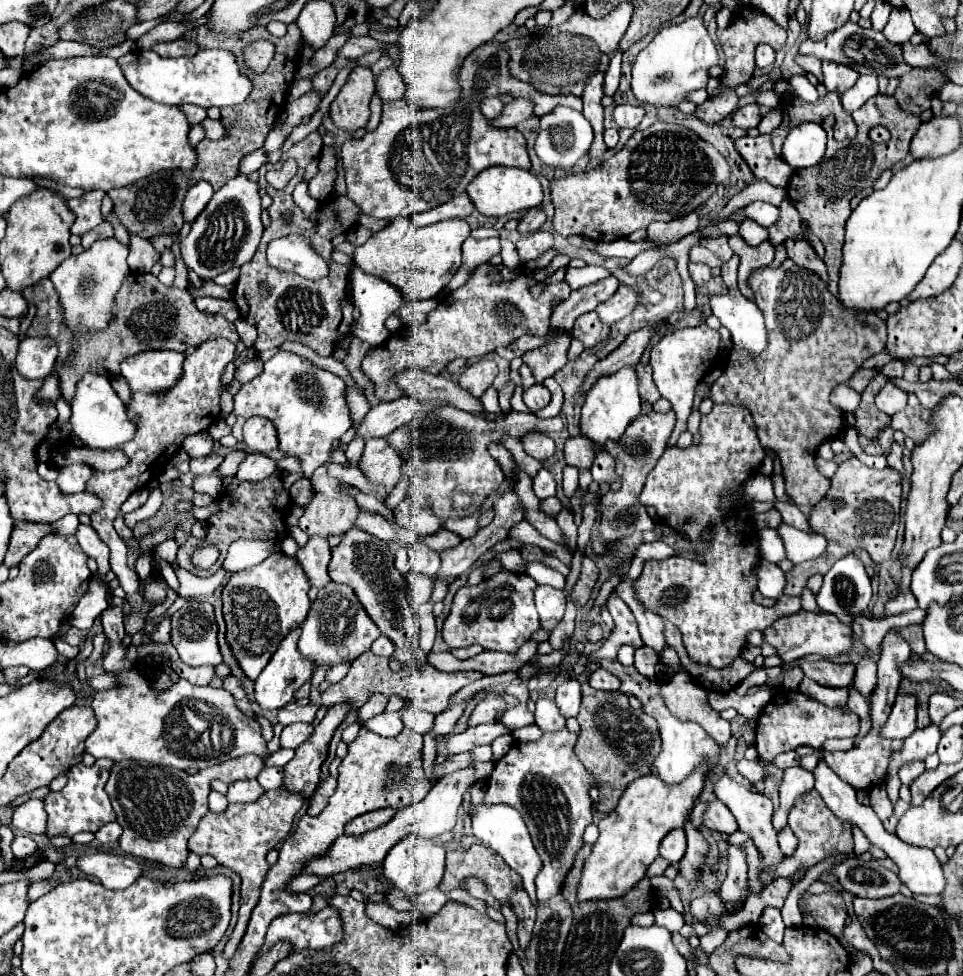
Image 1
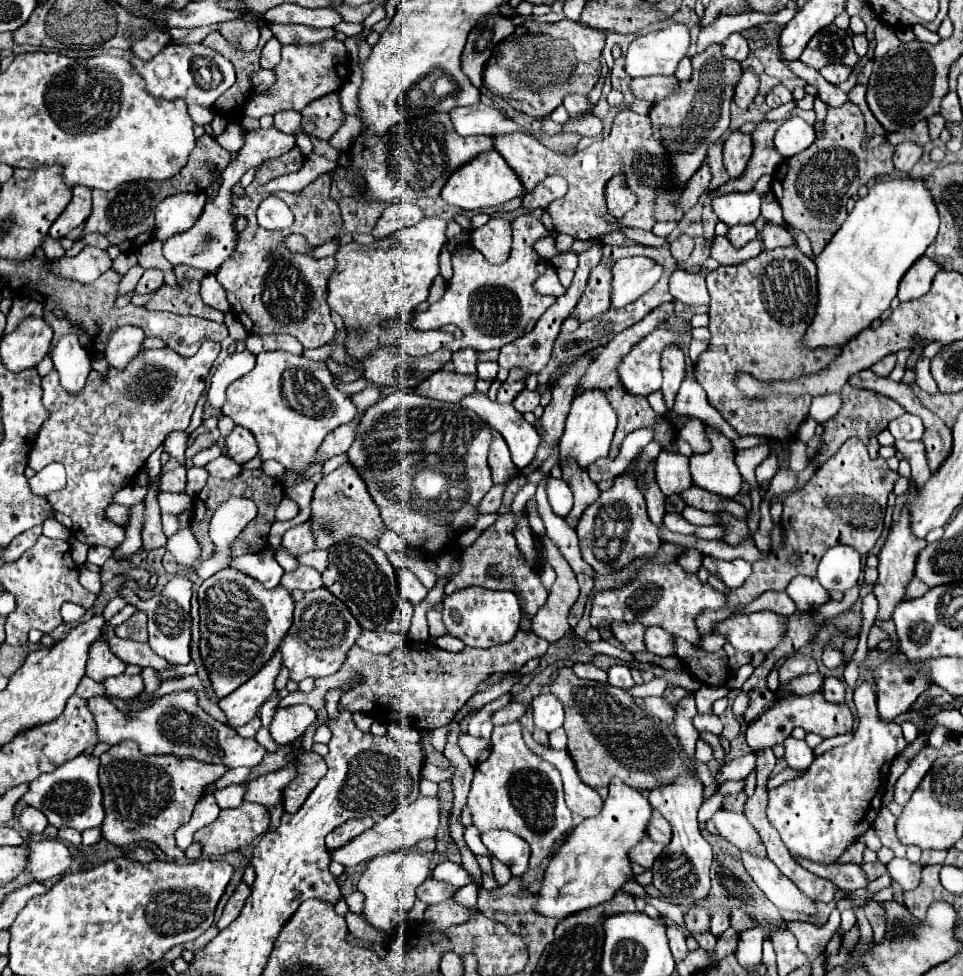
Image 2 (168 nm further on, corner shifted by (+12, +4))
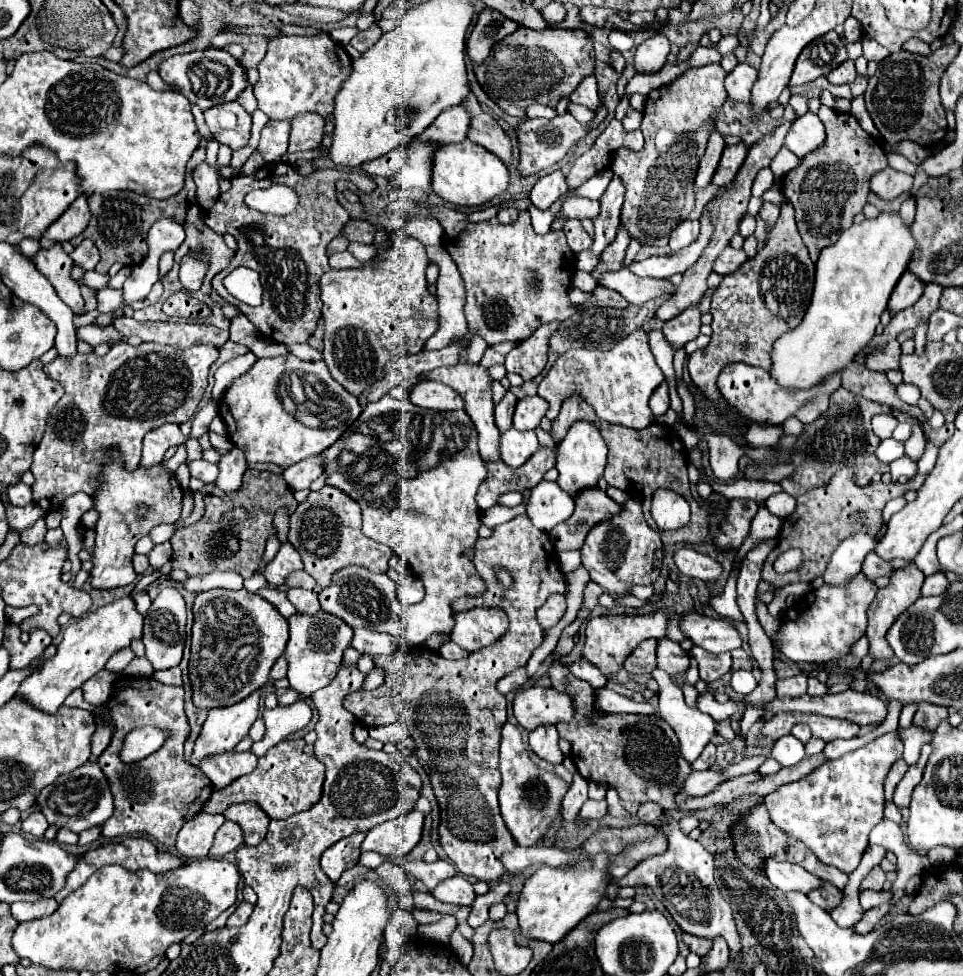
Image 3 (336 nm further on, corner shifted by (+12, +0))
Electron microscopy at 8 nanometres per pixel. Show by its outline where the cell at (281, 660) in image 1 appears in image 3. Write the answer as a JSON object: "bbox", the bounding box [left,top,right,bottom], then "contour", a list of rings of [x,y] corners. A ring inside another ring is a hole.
{"bbox":[190,689,262,765],"contour":[[[262,689],[230,707],[218,707],[208,713],[208,719],[196,739],[190,763],[198,765],[202,757],[234,749],[244,739],[258,717],[258,701]]]}

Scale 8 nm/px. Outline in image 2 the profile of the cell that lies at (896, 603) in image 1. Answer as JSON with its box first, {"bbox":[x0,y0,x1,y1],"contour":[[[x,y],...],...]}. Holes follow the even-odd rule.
{"bbox":[904,579,928,599],"contour":[[[912,579],[912,581],[910,581],[910,585],[908,585],[908,589],[906,589],[906,597],[904,597],[904,599],[922,597],[926,591],[928,591],[928,585],[924,585],[922,581],[916,581],[916,579]]]}

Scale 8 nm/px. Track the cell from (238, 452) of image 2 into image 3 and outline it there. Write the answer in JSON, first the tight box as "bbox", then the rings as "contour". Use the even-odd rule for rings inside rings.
{"bbox":[216,447,248,491],"contour":[[[234,447],[230,449],[226,455],[222,455],[220,463],[220,475],[216,479],[216,485],[224,491],[234,491],[242,485],[242,477],[248,469],[248,463],[246,463],[246,457],[244,457],[244,451],[240,447]]]}

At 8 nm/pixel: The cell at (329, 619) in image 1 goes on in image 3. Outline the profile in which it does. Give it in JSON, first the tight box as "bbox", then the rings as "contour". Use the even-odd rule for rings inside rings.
{"bbox":[286,611,354,695],"contour":[[[318,611],[316,615],[294,613],[290,619],[290,639],[286,645],[286,659],[288,659],[288,675],[290,687],[300,691],[302,695],[312,695],[314,691],[326,687],[338,673],[344,649],[350,647],[354,629],[344,625],[344,621],[328,611]]]}

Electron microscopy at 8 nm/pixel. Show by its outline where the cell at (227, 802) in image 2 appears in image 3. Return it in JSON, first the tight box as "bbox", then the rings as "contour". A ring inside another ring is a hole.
{"bbox":[176,811,224,859],"contour":[[[200,811],[194,819],[190,819],[178,833],[176,849],[186,859],[202,859],[208,855],[212,847],[214,833],[224,823],[222,815],[208,815]]]}

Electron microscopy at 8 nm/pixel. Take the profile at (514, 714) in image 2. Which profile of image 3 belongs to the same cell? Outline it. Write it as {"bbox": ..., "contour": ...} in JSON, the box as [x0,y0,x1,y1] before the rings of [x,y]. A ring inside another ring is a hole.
{"bbox":[514,687,572,731],"contour":[[[530,687],[516,695],[514,717],[528,731],[536,725],[556,725],[558,721],[572,719],[572,699],[564,693],[556,693],[554,689]]]}

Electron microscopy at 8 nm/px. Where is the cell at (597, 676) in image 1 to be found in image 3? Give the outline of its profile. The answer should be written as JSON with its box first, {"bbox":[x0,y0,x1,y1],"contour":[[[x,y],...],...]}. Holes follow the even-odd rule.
{"bbox":[568,659,606,689],"contour":[[[580,659],[580,661],[572,663],[568,669],[570,669],[570,673],[572,673],[574,677],[588,681],[588,683],[590,683],[592,687],[596,687],[596,689],[600,689],[600,687],[606,685],[606,677],[604,677],[602,671],[600,671],[596,665],[592,665],[590,661]]]}

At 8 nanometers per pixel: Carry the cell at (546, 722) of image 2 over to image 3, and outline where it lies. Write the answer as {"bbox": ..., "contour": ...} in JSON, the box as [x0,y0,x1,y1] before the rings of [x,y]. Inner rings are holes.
{"bbox":[530,725,564,763],"contour":[[[540,725],[530,731],[530,749],[546,759],[548,763],[562,763],[564,755],[558,747],[558,731],[556,725]]]}

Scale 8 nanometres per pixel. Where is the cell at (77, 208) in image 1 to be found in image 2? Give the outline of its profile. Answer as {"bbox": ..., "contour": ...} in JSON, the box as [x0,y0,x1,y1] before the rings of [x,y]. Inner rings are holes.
{"bbox":[48,187,90,239],"contour":[[[74,187],[72,189],[72,201],[68,203],[68,207],[64,209],[64,213],[54,221],[52,229],[48,231],[50,237],[58,239],[58,237],[64,237],[66,233],[70,233],[72,229],[76,229],[78,225],[82,225],[88,215],[90,215],[90,189],[88,187]]]}

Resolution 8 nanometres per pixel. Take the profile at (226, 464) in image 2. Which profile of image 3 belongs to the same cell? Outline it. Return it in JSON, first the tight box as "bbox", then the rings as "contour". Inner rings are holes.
{"bbox":[188,459,218,483],"contour":[[[200,459],[200,461],[192,461],[188,467],[190,467],[192,477],[198,477],[206,483],[214,483],[216,477],[218,477],[218,465],[214,465],[214,463],[208,463],[208,461]]]}

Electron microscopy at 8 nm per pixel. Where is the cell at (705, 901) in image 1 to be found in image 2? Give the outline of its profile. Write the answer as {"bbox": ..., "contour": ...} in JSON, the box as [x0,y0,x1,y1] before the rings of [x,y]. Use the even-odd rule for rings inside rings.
{"bbox":[684,907,710,935],"contour":[[[694,907],[684,915],[684,927],[688,929],[690,935],[698,933],[708,933],[710,931],[710,917],[706,907]]]}

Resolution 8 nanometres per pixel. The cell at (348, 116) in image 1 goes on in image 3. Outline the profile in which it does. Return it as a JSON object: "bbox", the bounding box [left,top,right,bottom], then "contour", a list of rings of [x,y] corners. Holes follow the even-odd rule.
{"bbox":[288,113,326,153],"contour":[[[302,113],[300,117],[292,119],[288,151],[294,153],[316,149],[324,139],[324,125],[326,121],[318,113]]]}

